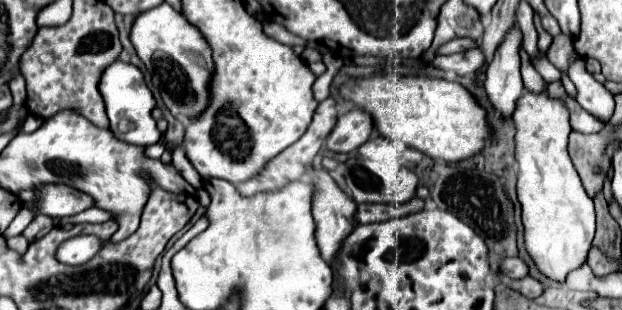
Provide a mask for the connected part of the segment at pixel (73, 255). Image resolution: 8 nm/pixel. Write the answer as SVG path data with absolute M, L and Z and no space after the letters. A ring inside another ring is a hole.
M76 236L60 244L56 258L64 264L80 266L80 264L86 264L92 258L92 254L98 254L100 246L102 242L96 236Z

